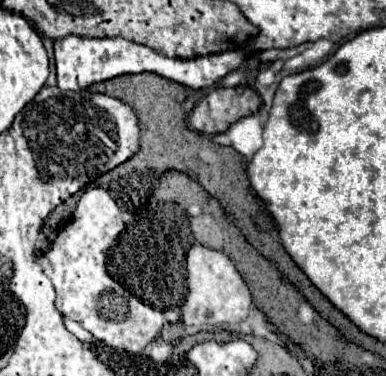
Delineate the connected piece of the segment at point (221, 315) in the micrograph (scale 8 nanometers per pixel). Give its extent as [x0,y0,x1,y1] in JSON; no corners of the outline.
[183,246,251,326]

